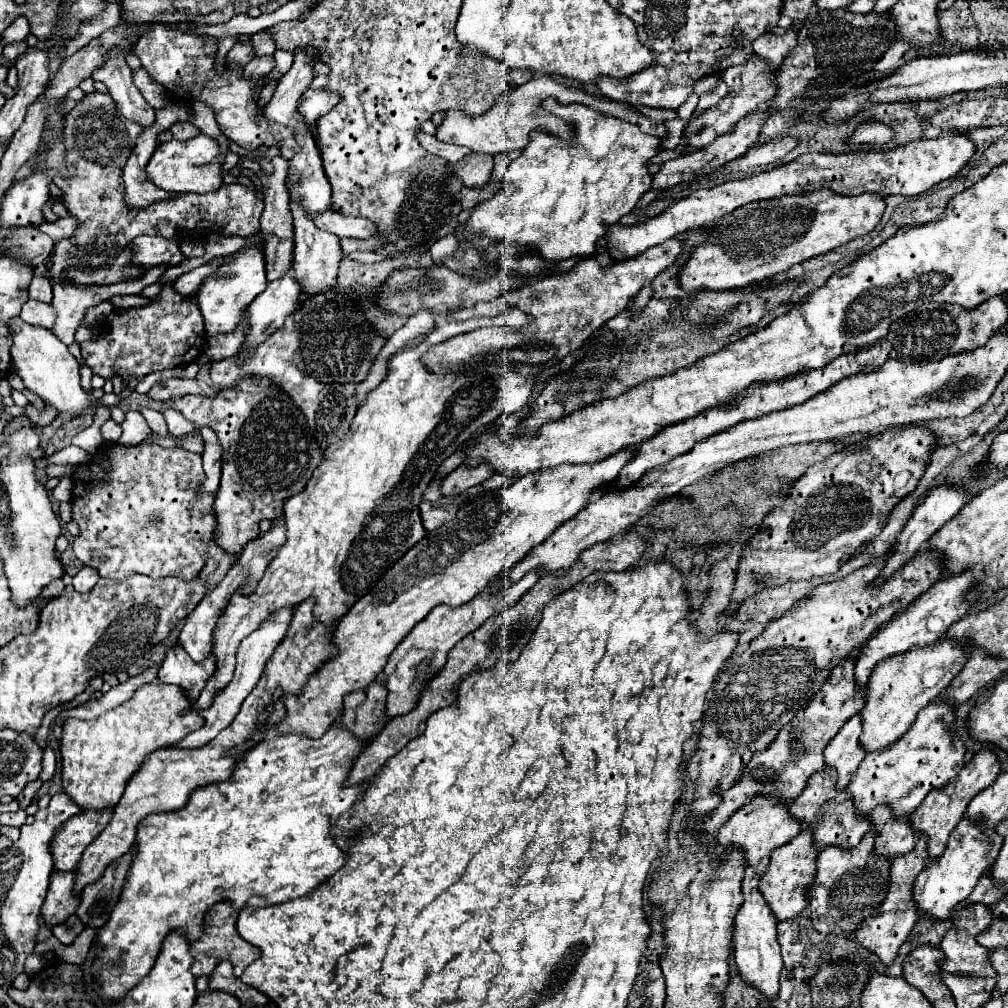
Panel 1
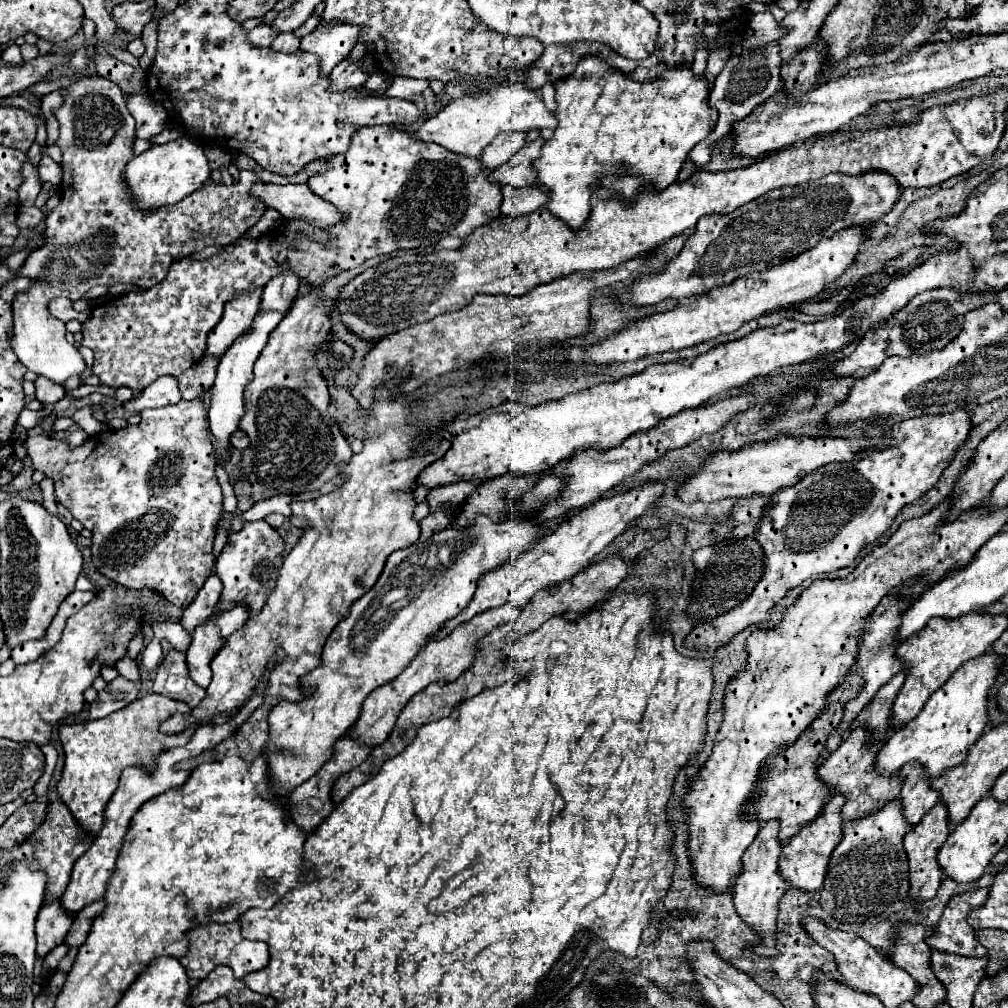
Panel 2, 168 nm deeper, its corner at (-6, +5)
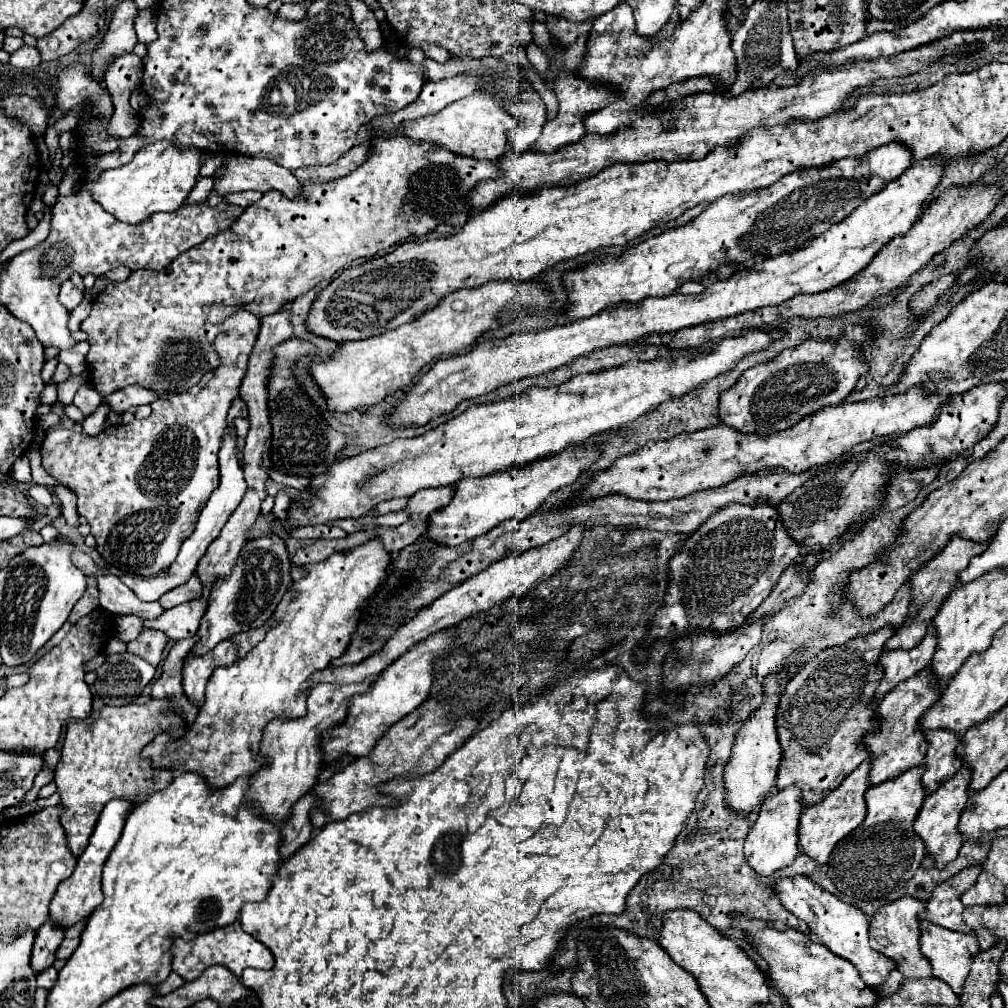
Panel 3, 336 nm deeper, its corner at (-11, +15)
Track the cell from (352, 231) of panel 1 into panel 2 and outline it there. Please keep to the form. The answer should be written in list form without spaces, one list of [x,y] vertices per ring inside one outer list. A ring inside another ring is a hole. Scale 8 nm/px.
[[[258,181],[252,185],[252,197],[276,209],[284,219],[306,221],[320,229],[328,229],[342,219],[336,207],[314,195],[308,185],[272,185]]]

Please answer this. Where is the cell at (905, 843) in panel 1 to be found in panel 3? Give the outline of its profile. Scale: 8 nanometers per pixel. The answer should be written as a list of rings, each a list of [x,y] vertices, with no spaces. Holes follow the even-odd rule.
[[[927,731],[925,733],[929,751],[925,755],[925,771],[923,771],[923,789],[927,793],[937,791],[941,783],[951,779],[963,765],[955,757],[955,747],[959,743],[959,737],[949,731]]]

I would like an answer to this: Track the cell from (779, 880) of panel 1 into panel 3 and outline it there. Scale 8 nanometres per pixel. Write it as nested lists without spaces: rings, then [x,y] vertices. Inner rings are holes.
[[[863,761],[819,805],[803,809],[801,821],[799,821],[799,849],[801,849],[801,853],[805,853],[813,861],[825,865],[829,855],[831,855],[831,851],[833,851],[833,847],[837,845],[837,841],[841,841],[845,835],[849,835],[855,827],[861,825],[861,821],[865,819],[863,793],[867,791],[867,775],[869,775],[869,761]]]

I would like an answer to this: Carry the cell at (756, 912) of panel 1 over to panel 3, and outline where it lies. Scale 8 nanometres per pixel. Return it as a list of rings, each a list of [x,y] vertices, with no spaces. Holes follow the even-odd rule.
[[[787,787],[783,791],[775,791],[773,795],[769,795],[763,801],[759,817],[745,839],[745,859],[757,875],[771,877],[775,871],[781,871],[795,861],[795,857],[799,855],[797,825],[799,825],[801,809],[803,809],[801,793],[797,787]]]

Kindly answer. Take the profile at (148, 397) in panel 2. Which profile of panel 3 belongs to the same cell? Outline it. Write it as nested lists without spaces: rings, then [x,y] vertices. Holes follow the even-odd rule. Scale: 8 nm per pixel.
[[[129,385],[117,393],[111,393],[109,397],[105,397],[105,401],[111,405],[113,411],[117,413],[125,413],[131,407],[137,405],[149,405],[153,401],[157,401],[161,397],[161,393],[153,391],[153,389],[145,389],[141,385]]]

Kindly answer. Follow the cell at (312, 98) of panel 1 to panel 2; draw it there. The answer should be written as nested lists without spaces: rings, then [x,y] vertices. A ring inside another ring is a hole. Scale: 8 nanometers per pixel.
[[[346,57],[344,61],[340,61],[332,75],[332,91],[336,89],[356,89],[356,87],[362,87],[368,79],[368,73],[362,69],[362,65],[350,57]]]

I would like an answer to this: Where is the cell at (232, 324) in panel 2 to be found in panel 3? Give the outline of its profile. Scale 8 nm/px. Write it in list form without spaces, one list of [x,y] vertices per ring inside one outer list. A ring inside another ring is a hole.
[[[239,309],[221,323],[221,329],[223,331],[213,343],[221,365],[213,369],[213,377],[197,395],[173,393],[169,397],[161,397],[151,403],[153,413],[147,419],[135,419],[129,425],[109,425],[95,437],[73,429],[51,429],[41,445],[45,471],[79,497],[77,511],[91,525],[99,555],[109,565],[115,565],[125,573],[153,577],[167,571],[177,559],[183,541],[193,533],[205,501],[219,485],[217,451],[227,427],[227,411],[231,401],[237,397],[249,353],[259,333],[259,317],[247,309]]]

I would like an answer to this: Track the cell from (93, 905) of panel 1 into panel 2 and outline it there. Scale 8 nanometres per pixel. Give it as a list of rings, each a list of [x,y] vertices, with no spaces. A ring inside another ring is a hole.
[[[100,899],[100,901],[96,901],[96,903],[86,905],[86,907],[74,917],[72,927],[70,927],[70,931],[68,931],[66,939],[64,939],[64,943],[66,943],[70,949],[72,949],[72,947],[80,947],[80,945],[86,941],[88,931],[90,931],[90,927],[92,927],[92,921],[94,921],[96,913],[100,913],[102,909],[104,909],[104,901]]]

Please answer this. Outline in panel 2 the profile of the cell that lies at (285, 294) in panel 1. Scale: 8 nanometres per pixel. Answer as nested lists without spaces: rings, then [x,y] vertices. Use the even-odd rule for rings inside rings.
[[[270,311],[270,313],[258,313],[256,319],[254,319],[254,325],[252,325],[252,331],[248,335],[242,335],[230,349],[228,353],[220,359],[218,363],[218,373],[216,373],[216,381],[212,385],[212,403],[210,403],[210,409],[208,409],[208,419],[210,419],[210,431],[216,439],[216,445],[220,449],[220,457],[218,461],[220,463],[226,463],[232,455],[232,445],[230,445],[230,437],[232,433],[238,429],[238,423],[244,415],[244,387],[248,383],[252,383],[254,375],[252,375],[252,367],[254,367],[254,361],[258,359],[260,351],[266,347],[266,341],[268,341],[268,335],[278,327],[280,319],[284,319],[282,313],[276,313],[276,311]]]

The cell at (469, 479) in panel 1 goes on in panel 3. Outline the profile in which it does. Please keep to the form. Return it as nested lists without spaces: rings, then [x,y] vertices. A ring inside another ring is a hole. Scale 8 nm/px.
[[[439,487],[439,489],[421,489],[417,495],[409,499],[405,511],[411,513],[411,519],[427,519],[433,511],[443,509],[453,499],[453,487]]]

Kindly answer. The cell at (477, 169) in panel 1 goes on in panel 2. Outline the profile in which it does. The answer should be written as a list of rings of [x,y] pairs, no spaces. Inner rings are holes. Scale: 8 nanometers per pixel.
[[[512,133],[512,135],[504,135],[504,139],[494,139],[494,143],[490,143],[484,153],[482,153],[482,163],[490,169],[498,169],[504,161],[508,161],[518,149],[522,149],[526,143],[526,133]]]

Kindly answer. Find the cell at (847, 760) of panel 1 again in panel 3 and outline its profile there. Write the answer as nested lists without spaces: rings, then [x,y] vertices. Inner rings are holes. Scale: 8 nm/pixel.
[[[929,631],[923,641],[919,645],[915,645],[909,651],[889,651],[881,657],[881,665],[883,665],[883,681],[879,685],[873,698],[872,706],[878,706],[887,694],[889,689],[893,689],[897,683],[917,675],[919,671],[923,671],[929,663],[931,663],[931,655],[935,649],[935,633]]]

